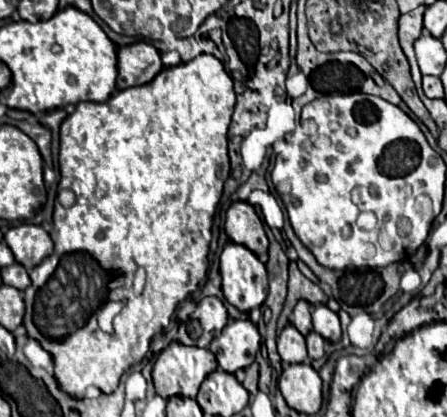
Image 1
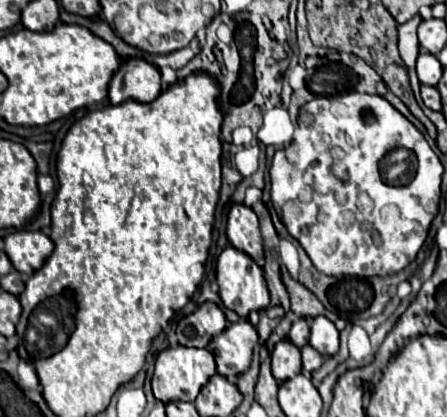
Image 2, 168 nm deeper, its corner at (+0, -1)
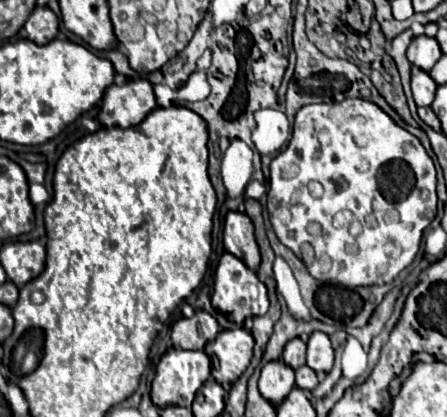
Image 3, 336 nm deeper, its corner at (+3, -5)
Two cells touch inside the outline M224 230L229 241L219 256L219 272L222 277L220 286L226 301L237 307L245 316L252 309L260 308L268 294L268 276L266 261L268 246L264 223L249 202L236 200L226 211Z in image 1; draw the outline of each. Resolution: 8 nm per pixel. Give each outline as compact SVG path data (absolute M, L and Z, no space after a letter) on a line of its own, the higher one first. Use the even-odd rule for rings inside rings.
M236 200L226 211L224 230L229 241L247 247L257 255L258 259L266 264L268 260L268 246L264 223L249 202Z
M228 242L219 256L220 286L226 301L245 316L260 308L268 294L266 264L247 247Z

